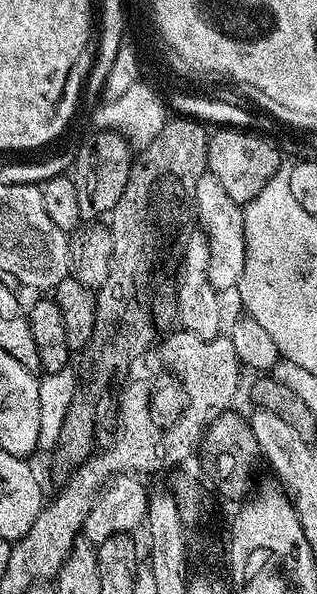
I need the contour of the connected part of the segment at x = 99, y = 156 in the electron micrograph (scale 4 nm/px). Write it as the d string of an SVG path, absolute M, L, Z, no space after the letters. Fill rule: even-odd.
M101 129L93 133L95 135L88 136L82 144L77 145L72 166L72 178L76 185L76 197L83 221L101 220L98 219L101 215L109 216L118 207L120 193L124 193L124 185L128 185L132 162L132 147L126 136L118 134L117 131Z

